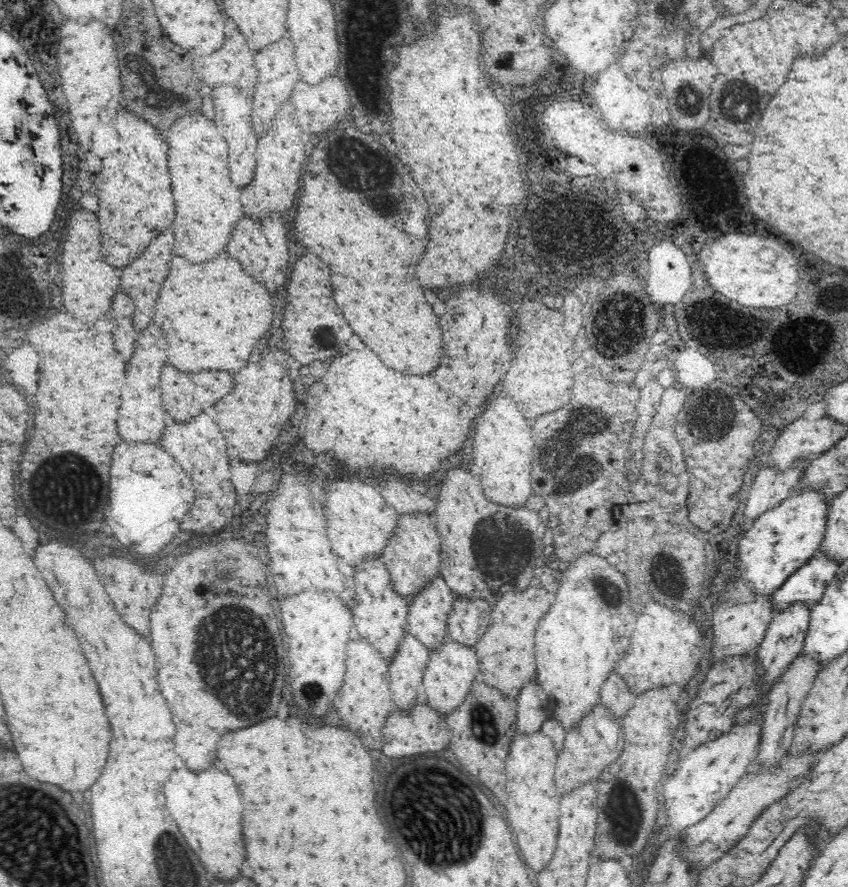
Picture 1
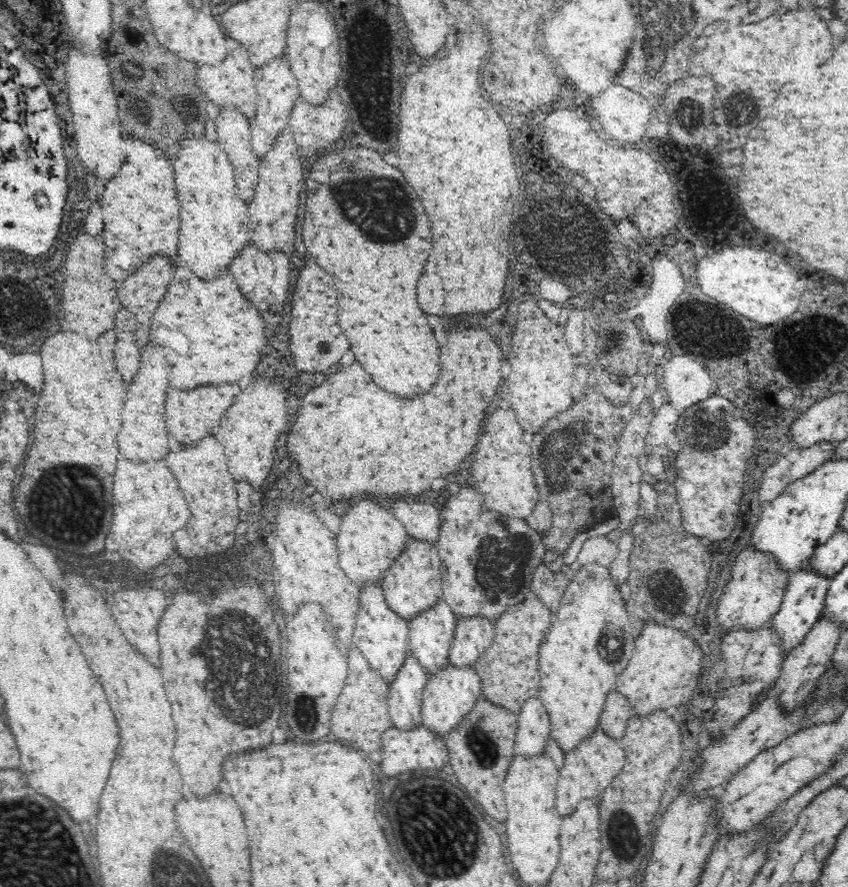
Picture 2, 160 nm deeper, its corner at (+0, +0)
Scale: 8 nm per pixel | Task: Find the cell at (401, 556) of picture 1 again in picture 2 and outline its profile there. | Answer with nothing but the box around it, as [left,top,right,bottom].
[382,533,442,620]

